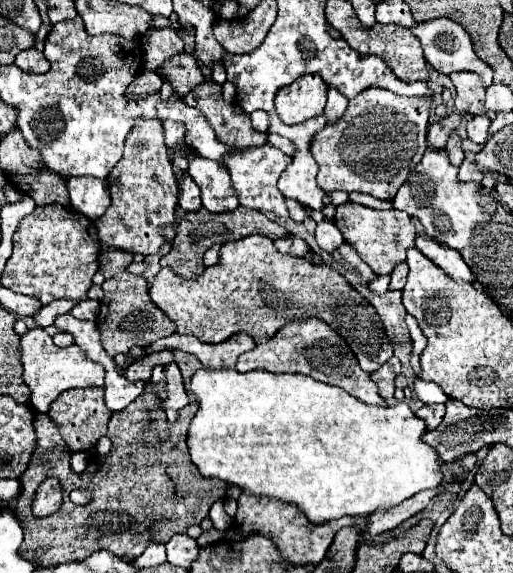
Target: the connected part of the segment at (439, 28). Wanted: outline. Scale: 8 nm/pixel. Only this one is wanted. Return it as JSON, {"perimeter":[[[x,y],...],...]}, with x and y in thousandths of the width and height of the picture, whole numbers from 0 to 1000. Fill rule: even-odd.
{"perimeter":[[[842,33],[830,40],[815,40],[803,51],[803,58],[819,68],[823,86],[827,86],[827,99],[850,124],[869,127],[869,131],[881,126],[916,124],[940,131],[943,152],[959,148],[959,120],[940,103],[932,103],[932,96],[924,92],[916,61],[893,40],[885,40],[877,33]]]}

